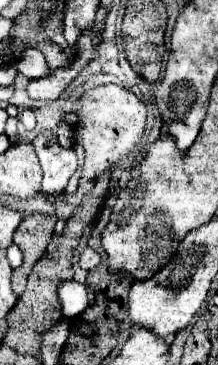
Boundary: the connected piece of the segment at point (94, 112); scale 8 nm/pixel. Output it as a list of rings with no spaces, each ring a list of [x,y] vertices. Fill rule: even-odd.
[[[104,84],[96,90],[88,90],[82,98],[78,98],[78,124],[74,130],[74,138],[84,142],[86,160],[80,184],[88,180],[96,180],[106,170],[112,170],[120,164],[122,158],[130,154],[130,148],[136,148],[142,140],[142,130],[146,122],[146,106],[138,100],[130,90],[120,88],[116,84]]]

